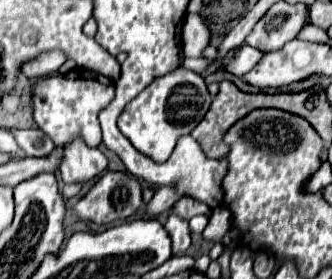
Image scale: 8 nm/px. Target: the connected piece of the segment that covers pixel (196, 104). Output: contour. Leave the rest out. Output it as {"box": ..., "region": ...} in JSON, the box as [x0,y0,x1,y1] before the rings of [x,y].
{"box":[117,69,211,163],"region":[[[175,69],[163,77],[157,77],[145,91],[141,91],[119,115],[117,127],[135,145],[137,151],[145,153],[155,163],[163,163],[175,149],[177,139],[189,135],[205,117],[209,105],[211,95],[203,77],[187,69]]]}

